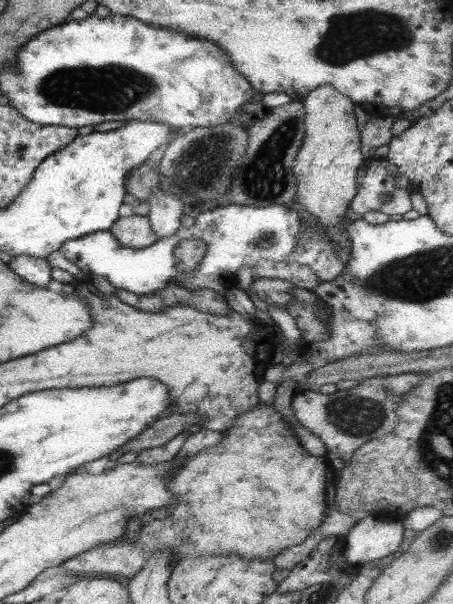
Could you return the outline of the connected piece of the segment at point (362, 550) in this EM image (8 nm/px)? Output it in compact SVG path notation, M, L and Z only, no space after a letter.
M366 516L357 520L342 538L344 560L349 565L364 565L398 550L403 525L396 519Z

